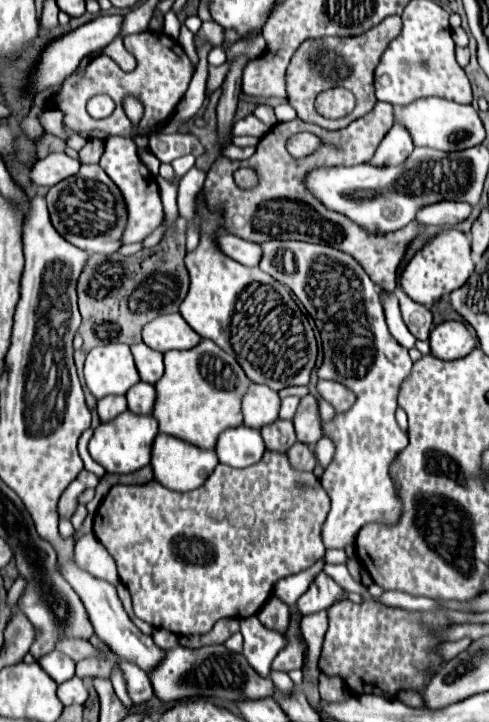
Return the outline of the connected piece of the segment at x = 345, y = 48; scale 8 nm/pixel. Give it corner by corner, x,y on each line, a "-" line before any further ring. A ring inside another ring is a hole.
388,16
382,20
376,28
370,28
370,32
356,36
356,38
318,38
318,40
306,40
298,52
294,54
288,72
286,72
286,82
288,82
288,102
290,106
298,112
298,118
304,122
318,124
328,130
340,130
346,128
350,122
356,118
368,114
376,106
376,94
374,94
374,70
376,64
380,62
380,56
384,54
384,48
400,34
402,20
400,16
-
342,86
352,90
356,96
356,108
352,114
340,120
326,120
316,112
314,100
322,90

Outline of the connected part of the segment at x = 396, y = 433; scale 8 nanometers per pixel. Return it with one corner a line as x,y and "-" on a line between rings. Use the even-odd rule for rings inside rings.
270,240
262,244
262,260
258,266
272,278
278,278
278,282
286,284
304,304
308,314
314,318
324,344
324,364
320,366
318,376
326,380
338,380
356,394
356,404
348,412
336,414
332,422
324,422
322,426
324,434
336,444
334,460
320,478
322,488
332,500
332,508
322,528
322,540
326,548
346,548
350,542
354,542
358,530
364,524
392,522
396,520
396,516
400,516
402,506
398,496
394,494
394,484
388,476
388,466
396,458
396,454
408,446
408,436
398,428
394,412
398,406
396,400
400,386
412,374
412,360
408,356
408,350
402,348
388,332
378,288
352,256
322,244

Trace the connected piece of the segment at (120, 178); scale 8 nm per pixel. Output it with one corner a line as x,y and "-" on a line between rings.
110,136
106,138
106,148
100,158
102,170
112,178
112,182
120,188
126,208
128,208
128,224
122,236
122,244
132,244
132,242
142,242
146,236
150,236
164,220
162,212
162,200
160,200
160,190
156,180
152,180
150,170
142,164
138,158
138,148
134,140
130,138
120,138
120,136

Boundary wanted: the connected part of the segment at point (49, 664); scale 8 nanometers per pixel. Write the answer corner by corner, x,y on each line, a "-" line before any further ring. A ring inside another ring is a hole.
54,650
54,652
46,654
46,656
42,656
42,660
38,660
38,664
44,668
44,672
56,684
62,684
62,682
66,682
66,680
70,680
74,676
74,660
70,660
62,652

